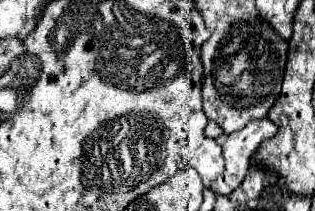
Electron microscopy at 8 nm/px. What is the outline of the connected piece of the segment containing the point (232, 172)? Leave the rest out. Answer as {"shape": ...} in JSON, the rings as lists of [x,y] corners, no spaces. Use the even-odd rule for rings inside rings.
{"shape":[[[265,117],[265,119],[249,121],[245,129],[235,131],[231,135],[219,135],[217,145],[221,145],[223,149],[225,171],[223,171],[223,179],[213,181],[211,191],[217,195],[229,195],[231,191],[235,191],[251,167],[249,157],[257,151],[257,147],[265,139],[273,137],[275,133],[277,133],[277,125],[273,125]]]}

